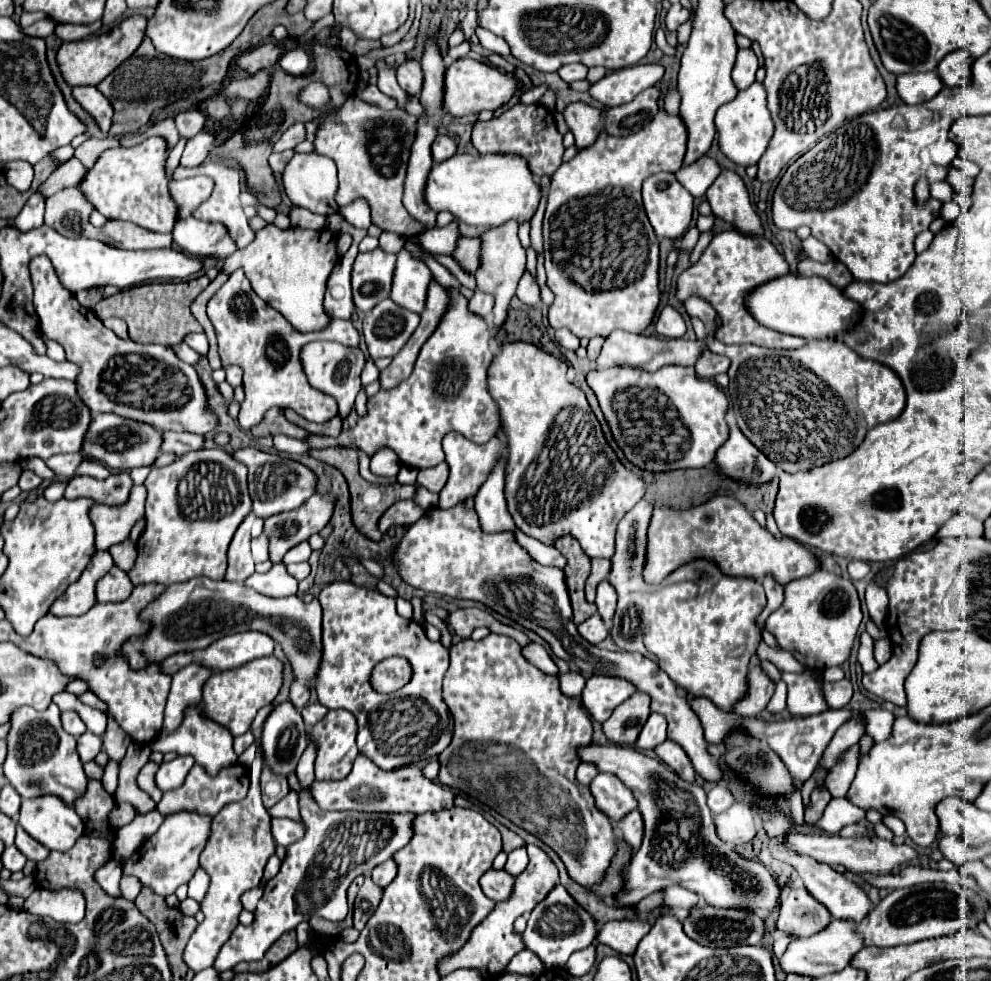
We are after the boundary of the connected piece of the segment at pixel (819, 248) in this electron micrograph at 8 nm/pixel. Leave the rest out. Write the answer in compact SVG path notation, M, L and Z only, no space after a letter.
M813 236L805 238L801 244L803 244L803 250L809 254L811 260L817 260L817 262L829 262L829 260L833 258L833 254L829 252L829 248L827 248L823 242L815 240Z

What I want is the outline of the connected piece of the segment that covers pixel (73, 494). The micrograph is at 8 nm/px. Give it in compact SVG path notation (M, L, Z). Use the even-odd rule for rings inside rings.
M129 472L111 474L107 480L97 480L91 476L73 476L67 482L63 498L67 498L67 500L91 498L97 504L123 506L129 500L131 488L133 488L133 480L131 480Z

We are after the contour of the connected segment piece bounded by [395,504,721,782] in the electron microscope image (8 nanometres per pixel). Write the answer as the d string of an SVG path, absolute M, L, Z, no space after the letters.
M463 504L457 508L441 510L431 508L421 520L417 520L403 540L397 544L395 558L399 562L399 574L405 582L425 592L437 592L451 598L477 600L495 612L515 620L527 630L539 634L553 650L557 658L563 658L577 666L585 676L615 676L631 682L637 692L645 692L651 698L651 710L667 718L669 728L667 736L681 744L681 748L691 758L699 776L709 782L721 778L717 760L707 752L707 742L701 732L701 722L697 714L669 680L669 676L649 658L639 652L609 652L597 646L591 646L583 640L573 624L569 594L563 580L563 570L545 568L533 560L529 554L519 548L519 544L505 534L485 534L479 528L475 510L465 510Z

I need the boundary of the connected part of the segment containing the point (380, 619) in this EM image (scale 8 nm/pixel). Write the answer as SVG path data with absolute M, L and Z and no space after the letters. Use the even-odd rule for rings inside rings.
M331 582L321 590L319 602L323 608L323 658L321 672L315 680L319 702L329 710L349 710L357 718L357 748L383 770L393 770L439 756L449 746L453 736L451 714L441 694L441 682L449 668L449 650L445 650L441 642L431 642L421 624L401 618L395 610L395 598L383 596L377 590L355 586L351 582ZM391 656L405 658L411 664L411 680L397 692L381 694L371 686L371 670L381 660Z

